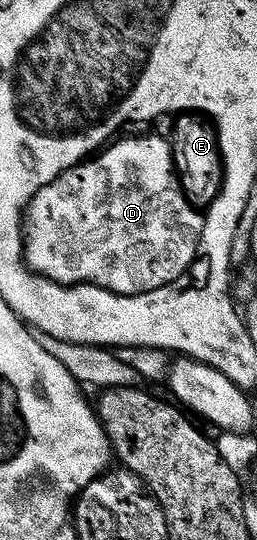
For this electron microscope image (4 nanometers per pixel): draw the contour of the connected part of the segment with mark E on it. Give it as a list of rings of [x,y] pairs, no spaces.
[[[184,104],[171,117],[162,114],[155,122],[157,126],[171,122],[171,158],[175,161],[179,186],[191,201],[191,207],[206,212],[219,202],[219,194],[223,194],[223,186],[227,186],[227,150],[223,150],[223,126],[219,126],[219,118],[211,114],[207,104]]]

